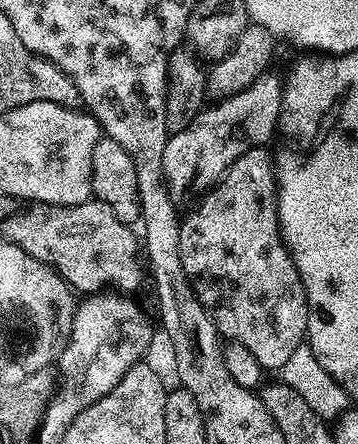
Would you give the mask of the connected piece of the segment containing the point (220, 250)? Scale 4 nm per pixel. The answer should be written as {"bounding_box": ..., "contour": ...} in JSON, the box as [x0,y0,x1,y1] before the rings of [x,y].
{"bounding_box":[179,146,309,373],"contour":[[[268,146],[252,147],[250,151],[243,153],[243,157],[236,159],[225,170],[219,182],[214,183],[208,191],[200,196],[199,202],[201,204],[189,216],[186,214],[181,220],[179,257],[183,257],[183,269],[195,289],[203,309],[207,309],[211,321],[215,321],[219,334],[228,342],[243,345],[243,349],[249,350],[250,353],[255,353],[255,358],[259,360],[259,365],[264,367],[266,372],[277,373],[280,372],[283,365],[287,365],[288,359],[291,358],[291,353],[295,353],[295,349],[299,349],[306,342],[309,330],[309,302],[307,301],[307,293],[305,292],[299,269],[295,265],[295,261],[289,252],[289,247],[281,235],[281,222],[277,216],[277,169],[274,152],[269,150]]]}

